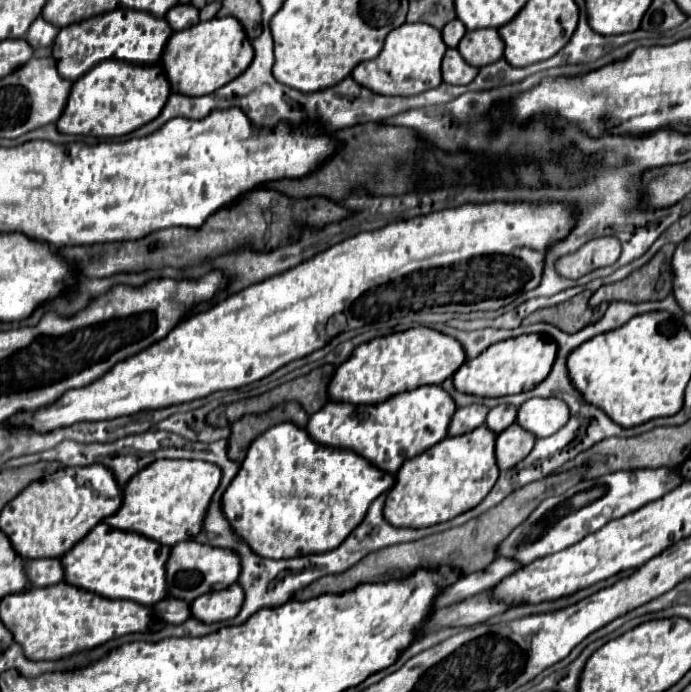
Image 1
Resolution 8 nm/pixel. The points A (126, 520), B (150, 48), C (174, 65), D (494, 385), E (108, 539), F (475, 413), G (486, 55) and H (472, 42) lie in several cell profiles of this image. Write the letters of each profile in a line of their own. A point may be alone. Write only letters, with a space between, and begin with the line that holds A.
A
B
C
D
E
F
G H

